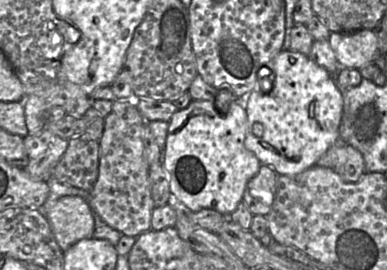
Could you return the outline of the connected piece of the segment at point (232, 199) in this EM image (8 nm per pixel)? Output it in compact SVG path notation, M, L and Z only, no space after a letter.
M192 100L184 109L177 110L169 121L162 162L169 175L172 200L187 211L214 209L231 215L242 201L248 181L259 171L262 163L245 145L247 114L244 103L232 102L227 113L220 113L212 102Z

